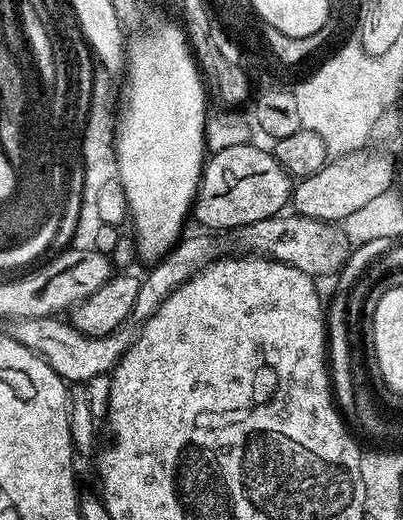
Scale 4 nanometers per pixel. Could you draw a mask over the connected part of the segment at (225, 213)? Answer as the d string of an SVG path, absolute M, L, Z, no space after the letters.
M247 143L240 147L228 147L219 153L210 153L202 167L202 182L198 184L198 193L194 197L192 210L193 220L202 224L206 231L225 231L244 227L248 223L256 223L260 219L277 217L291 204L292 178L280 167L269 148L261 149L255 143Z

